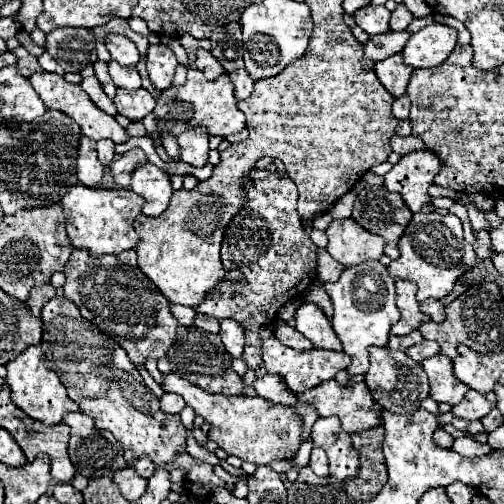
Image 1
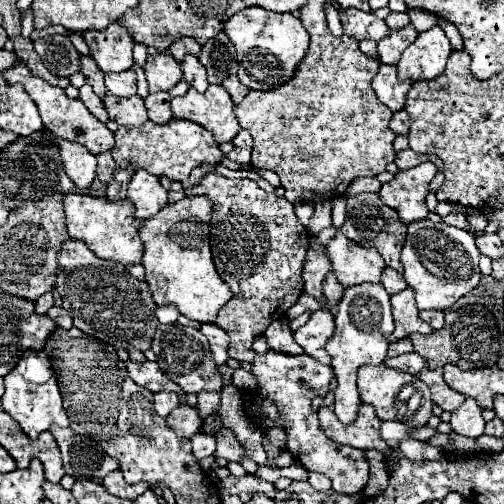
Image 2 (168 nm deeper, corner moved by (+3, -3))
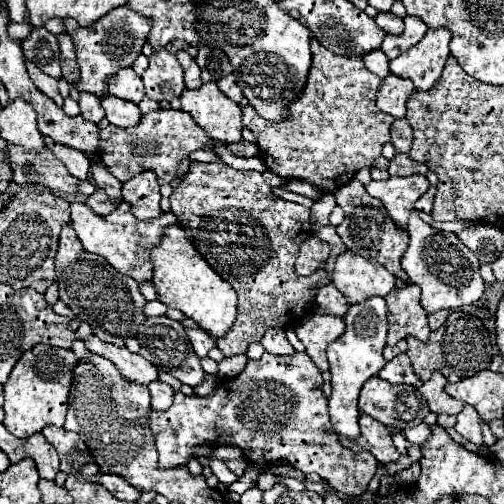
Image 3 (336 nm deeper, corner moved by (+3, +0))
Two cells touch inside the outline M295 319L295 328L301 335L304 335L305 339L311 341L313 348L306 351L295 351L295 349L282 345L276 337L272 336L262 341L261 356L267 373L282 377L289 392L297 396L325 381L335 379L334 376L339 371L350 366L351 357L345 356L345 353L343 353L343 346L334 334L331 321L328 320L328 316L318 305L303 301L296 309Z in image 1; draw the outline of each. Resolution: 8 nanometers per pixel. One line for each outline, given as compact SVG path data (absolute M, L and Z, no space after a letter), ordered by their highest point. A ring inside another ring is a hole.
M303 301L296 309L295 319L295 328L305 339L311 341L313 348L343 351L341 341L331 327L331 321L318 305Z
M274 336L264 339L261 346L261 356L267 373L282 377L284 383L288 386L289 392L296 396L321 385L325 381L335 379L334 376L339 371L345 370L351 364L351 357L345 356L343 351L336 352L318 348L295 351L295 349L282 345Z

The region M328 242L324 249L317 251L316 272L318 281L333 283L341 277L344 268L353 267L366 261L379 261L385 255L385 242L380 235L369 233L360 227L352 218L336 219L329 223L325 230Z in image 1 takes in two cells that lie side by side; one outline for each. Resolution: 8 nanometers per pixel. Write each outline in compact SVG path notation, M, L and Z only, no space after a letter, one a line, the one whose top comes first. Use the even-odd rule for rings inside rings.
M352 218L331 221L325 232L328 238L326 251L344 268L379 261L385 255L384 239L369 233Z
M318 249L316 272L318 281L326 283L333 283L341 277L344 271L344 265L338 263L326 249Z

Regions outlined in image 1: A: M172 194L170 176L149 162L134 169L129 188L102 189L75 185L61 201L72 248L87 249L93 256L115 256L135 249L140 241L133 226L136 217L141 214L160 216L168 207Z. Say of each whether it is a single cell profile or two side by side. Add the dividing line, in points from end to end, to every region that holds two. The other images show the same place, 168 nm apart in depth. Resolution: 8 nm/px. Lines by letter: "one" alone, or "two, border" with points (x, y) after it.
A: two, border (130, 187), (143, 199), (140, 209), (141, 213)

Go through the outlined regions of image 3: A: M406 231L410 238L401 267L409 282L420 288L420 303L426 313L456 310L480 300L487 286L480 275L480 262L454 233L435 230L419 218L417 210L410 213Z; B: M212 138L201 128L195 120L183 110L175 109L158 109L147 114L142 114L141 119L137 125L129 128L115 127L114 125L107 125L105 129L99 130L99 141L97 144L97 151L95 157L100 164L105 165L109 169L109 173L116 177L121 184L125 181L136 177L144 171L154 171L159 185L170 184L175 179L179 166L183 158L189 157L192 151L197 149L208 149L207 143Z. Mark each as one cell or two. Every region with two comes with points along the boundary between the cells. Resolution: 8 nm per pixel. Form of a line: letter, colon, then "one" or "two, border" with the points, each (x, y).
A: one
B: one

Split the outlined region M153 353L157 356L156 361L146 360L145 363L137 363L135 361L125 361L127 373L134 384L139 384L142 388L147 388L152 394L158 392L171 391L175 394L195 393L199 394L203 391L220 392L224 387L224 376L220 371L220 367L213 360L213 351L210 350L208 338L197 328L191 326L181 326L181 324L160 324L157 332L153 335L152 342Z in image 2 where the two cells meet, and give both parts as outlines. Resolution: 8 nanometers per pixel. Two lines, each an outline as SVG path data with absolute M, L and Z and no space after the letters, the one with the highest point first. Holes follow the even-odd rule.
M160 324L153 335L153 353L157 356L156 364L172 382L183 388L186 393L199 394L203 391L220 392L224 387L224 376L220 367L213 360L208 338L197 328L181 324Z
M146 360L145 363L135 361L125 361L127 373L134 384L139 384L142 388L147 388L152 394L158 392L171 391L175 394L185 394L183 388L172 382L162 370L156 361Z

